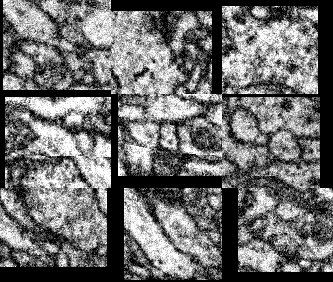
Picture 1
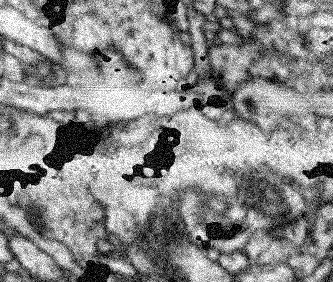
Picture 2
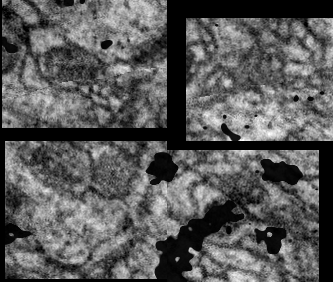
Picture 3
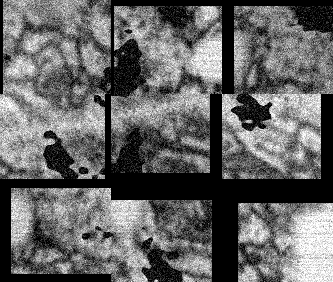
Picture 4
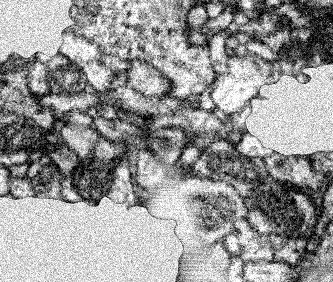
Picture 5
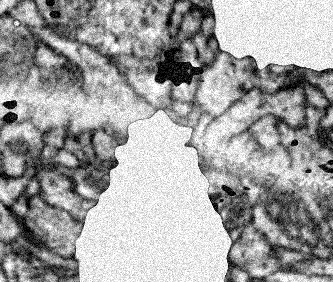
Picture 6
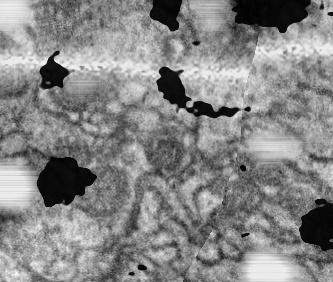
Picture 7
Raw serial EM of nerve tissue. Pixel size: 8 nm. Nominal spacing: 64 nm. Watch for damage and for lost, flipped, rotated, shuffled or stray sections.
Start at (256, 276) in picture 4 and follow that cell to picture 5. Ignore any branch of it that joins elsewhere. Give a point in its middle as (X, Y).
(276, 277)

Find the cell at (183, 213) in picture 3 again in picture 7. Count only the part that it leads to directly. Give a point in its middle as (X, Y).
(186, 189)

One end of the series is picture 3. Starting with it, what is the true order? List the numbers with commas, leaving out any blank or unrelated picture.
3, 7, 6, 5, 2, 1, 4

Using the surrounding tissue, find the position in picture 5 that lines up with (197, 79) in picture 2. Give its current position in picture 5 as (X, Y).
(219, 85)

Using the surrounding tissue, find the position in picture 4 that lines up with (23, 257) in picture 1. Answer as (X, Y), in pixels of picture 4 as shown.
(25, 268)

